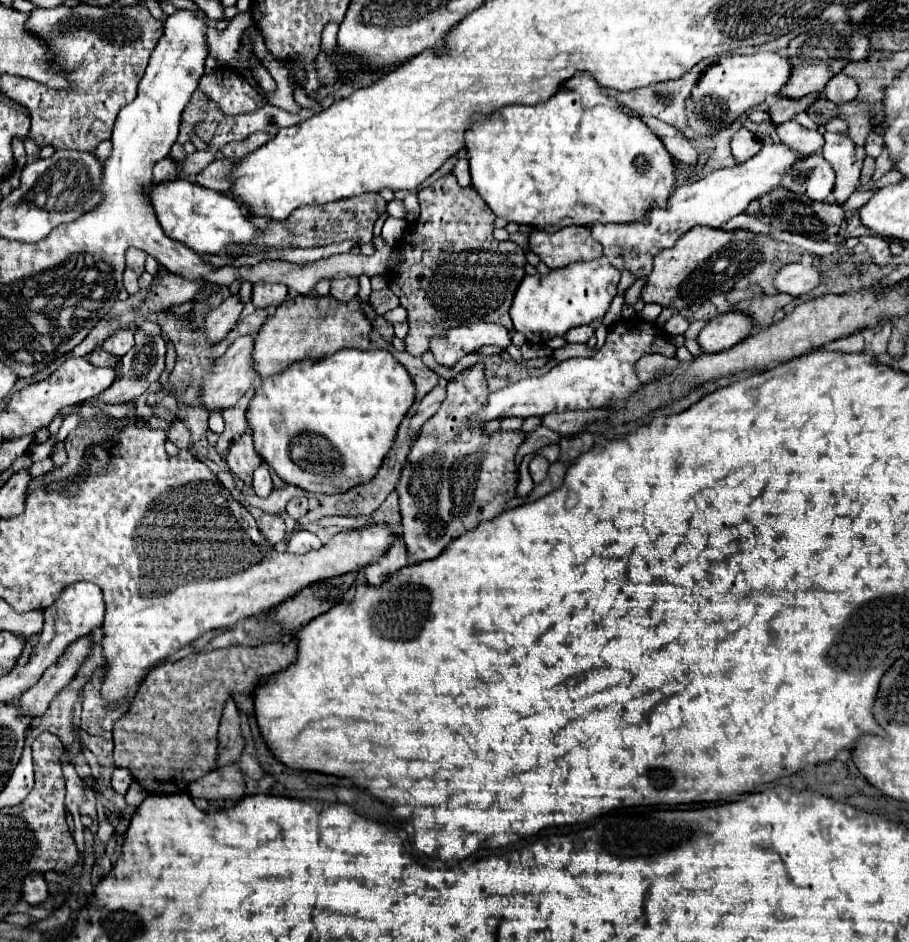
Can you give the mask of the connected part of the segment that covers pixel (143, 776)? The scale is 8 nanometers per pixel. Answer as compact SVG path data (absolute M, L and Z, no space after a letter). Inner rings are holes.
M293 635L289 643L263 643L257 647L231 645L227 649L215 649L207 653L193 653L173 663L163 663L151 669L139 687L129 711L113 725L115 751L113 759L119 769L127 769L133 779L151 795L173 795L187 791L189 783L209 775L217 767L217 729L225 703L235 693L255 691L271 675L287 669L297 659L297 637ZM163 783L179 783L183 787L161 787Z

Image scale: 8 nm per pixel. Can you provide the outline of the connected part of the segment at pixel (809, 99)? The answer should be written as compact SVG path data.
M775 95L769 97L769 117L773 123L783 123L789 121L795 113L799 111L807 111L807 107L817 99L819 95L807 95L807 97L799 97L799 99L789 99L783 95Z

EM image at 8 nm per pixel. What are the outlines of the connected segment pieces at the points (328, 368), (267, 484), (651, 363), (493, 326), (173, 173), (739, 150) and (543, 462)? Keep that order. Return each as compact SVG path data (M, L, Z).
M341 349L325 359L319 359L319 361L297 361L293 365L289 365L285 371L277 373L277 375L271 375L267 379L261 381L261 387L257 389L255 397L251 399L249 403L249 409L247 409L247 421L249 421L249 427L251 427L251 433L253 433L253 441L255 441L255 451L259 451L261 459L289 485L295 485L295 487L301 487L305 491L313 491L313 493L343 493L359 483L367 483L373 479L373 475L377 473L377 469L381 467L381 461L383 457L387 455L387 451L391 449L393 445L393 439L395 439L395 433L397 433L397 427L401 423L401 419L407 415L409 407L413 405L415 401L415 387L411 383L411 377L407 377L405 373L405 367L399 365L399 361L385 349L379 349L379 351L359 351L359 349Z
M259 465L253 473L253 489L259 497L267 497L273 491L273 483L271 483L271 475L267 465Z
M643 355L637 363L635 363L635 371L637 377L641 381L649 381L653 375L657 375L663 367L675 367L677 359L675 357L663 357L663 355Z
M475 323L467 327L457 327L447 331L443 337L431 339L431 353L435 361L445 367L453 367L465 355L477 351L481 345L495 345L507 349L511 345L511 335L503 325L497 323Z
M169 157L155 163L155 167L153 167L153 185L173 181L173 179L177 179L177 165Z
M745 127L739 129L739 131L733 135L733 139L731 139L731 153L733 153L733 157L735 157L737 163L743 163L743 161L751 159L759 149L761 149L761 143L759 143L757 137L755 137L751 131L747 131Z
M533 457L533 461L529 463L529 473L531 473L531 479L535 485L545 479L547 469L549 469L549 461L545 457Z

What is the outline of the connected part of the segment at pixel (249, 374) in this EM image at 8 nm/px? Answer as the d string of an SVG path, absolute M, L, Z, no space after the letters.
M243 335L243 337L235 339L235 343L229 345L229 349L225 351L225 355L213 363L211 371L203 377L201 403L207 409L219 411L223 407L233 407L249 387L259 383L259 373L255 369L255 361L253 361L253 345L255 345L255 335Z

